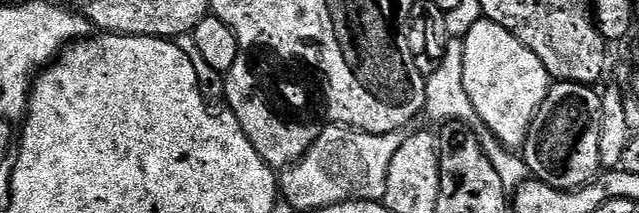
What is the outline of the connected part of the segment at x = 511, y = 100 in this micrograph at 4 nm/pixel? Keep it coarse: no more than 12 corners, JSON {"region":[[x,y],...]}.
{"region":[[482,18],[464,84],[488,133],[522,149],[553,83],[541,58]]}

